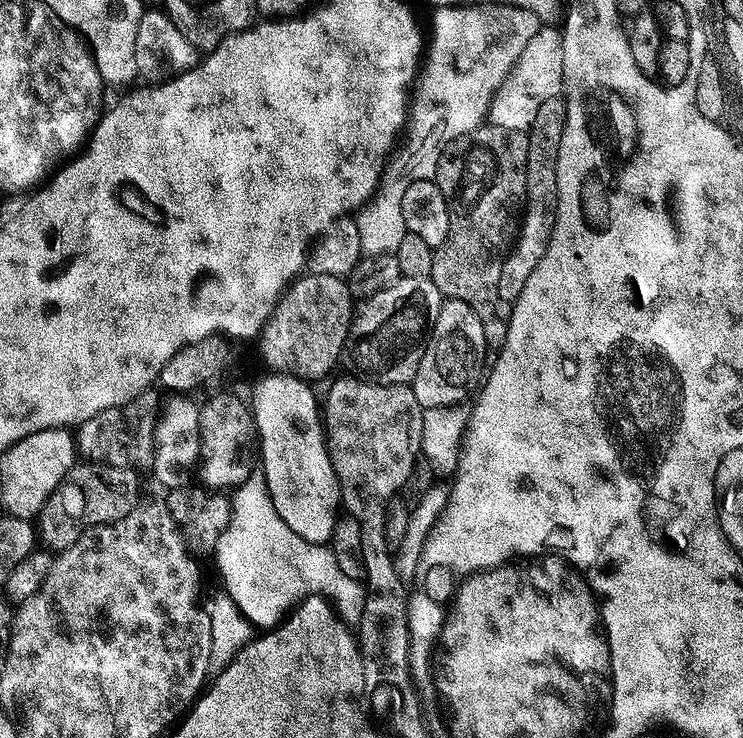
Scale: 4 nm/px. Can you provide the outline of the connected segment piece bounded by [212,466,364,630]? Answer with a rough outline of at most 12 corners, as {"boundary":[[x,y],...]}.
{"boundary":[[263,468],[233,489],[212,559],[249,624],[306,596],[359,623],[329,547],[278,518]]}

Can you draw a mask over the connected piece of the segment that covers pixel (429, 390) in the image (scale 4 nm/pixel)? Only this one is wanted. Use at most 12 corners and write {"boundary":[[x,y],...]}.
{"boundary":[[445,299],[410,385],[421,409],[481,387],[486,324]]}

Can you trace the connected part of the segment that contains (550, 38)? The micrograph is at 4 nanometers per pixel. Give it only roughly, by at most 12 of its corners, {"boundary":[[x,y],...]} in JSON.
{"boundary":[[541,26],[492,96],[488,120],[527,133],[561,95],[562,41]]}

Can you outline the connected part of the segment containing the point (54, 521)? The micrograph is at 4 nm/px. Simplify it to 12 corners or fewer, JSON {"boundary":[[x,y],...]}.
{"boundary":[[77,462],[46,498],[38,540],[59,554],[141,503],[137,469]]}

